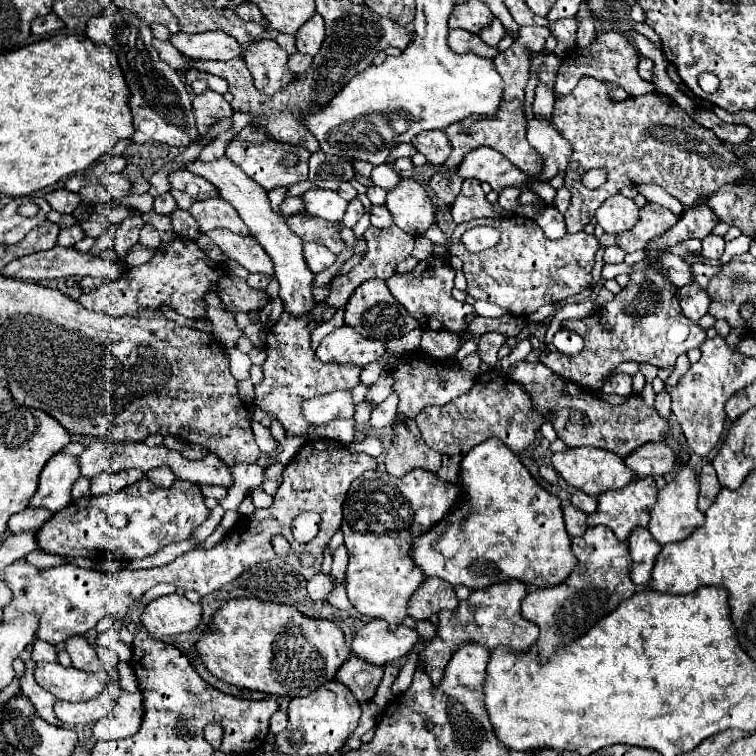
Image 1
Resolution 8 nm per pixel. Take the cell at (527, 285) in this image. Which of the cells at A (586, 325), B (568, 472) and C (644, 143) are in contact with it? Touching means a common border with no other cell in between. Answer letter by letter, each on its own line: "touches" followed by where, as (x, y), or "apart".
A: apart
B: apart
C: touches (575, 232)

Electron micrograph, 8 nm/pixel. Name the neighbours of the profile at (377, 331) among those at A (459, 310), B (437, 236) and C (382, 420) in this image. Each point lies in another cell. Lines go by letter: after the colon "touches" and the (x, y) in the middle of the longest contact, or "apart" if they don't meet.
A: touches (401, 304)
B: apart
C: apart

